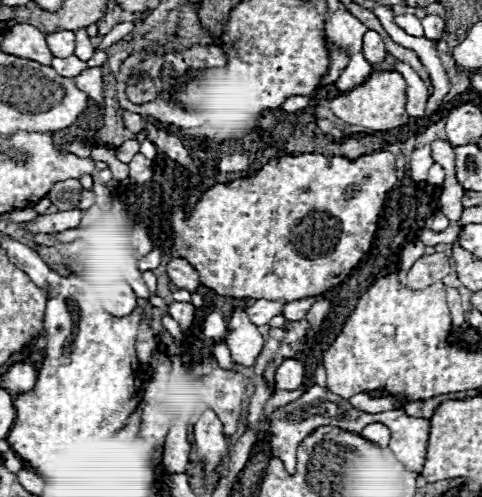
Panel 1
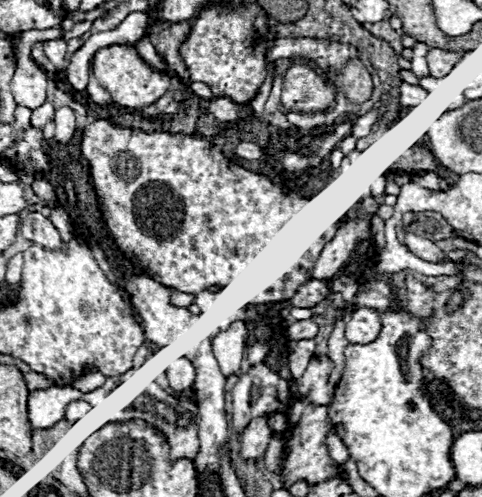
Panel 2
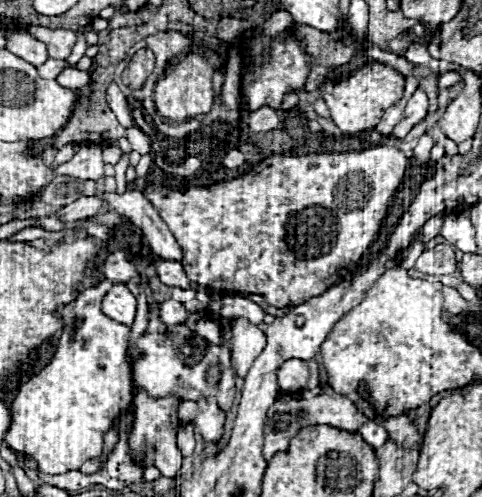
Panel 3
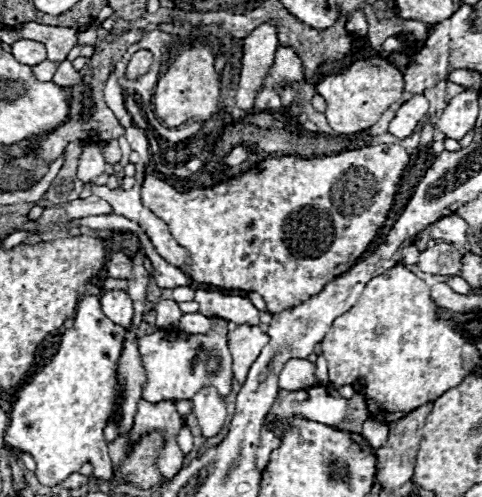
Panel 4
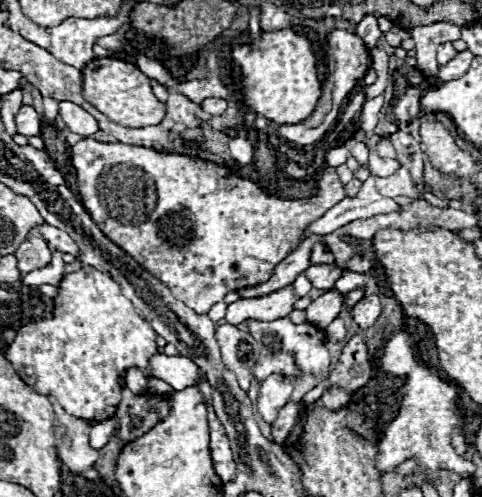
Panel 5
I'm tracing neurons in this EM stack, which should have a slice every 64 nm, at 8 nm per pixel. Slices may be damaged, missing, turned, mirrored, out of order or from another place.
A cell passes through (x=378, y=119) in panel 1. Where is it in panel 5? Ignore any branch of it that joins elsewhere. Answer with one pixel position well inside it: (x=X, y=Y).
(x=117, y=89)

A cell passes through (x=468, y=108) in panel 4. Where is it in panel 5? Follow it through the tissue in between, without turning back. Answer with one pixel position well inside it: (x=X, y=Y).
(x=27, y=124)

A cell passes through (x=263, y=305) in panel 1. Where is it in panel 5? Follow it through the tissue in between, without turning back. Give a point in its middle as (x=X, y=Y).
(x=276, y=305)

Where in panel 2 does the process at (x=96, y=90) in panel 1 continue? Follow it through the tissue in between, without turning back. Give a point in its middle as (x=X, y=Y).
(x=409, y=97)

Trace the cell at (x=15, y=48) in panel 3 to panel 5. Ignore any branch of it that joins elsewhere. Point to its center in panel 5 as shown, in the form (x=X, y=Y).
(x=445, y=52)

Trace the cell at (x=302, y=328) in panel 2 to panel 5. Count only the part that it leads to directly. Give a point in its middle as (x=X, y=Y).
(x=326, y=309)

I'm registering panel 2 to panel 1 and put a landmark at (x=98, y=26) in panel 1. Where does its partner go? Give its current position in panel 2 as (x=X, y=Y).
(x=405, y=40)

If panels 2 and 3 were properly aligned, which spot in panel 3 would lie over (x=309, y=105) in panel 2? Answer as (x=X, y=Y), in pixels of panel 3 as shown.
(x=181, y=106)

